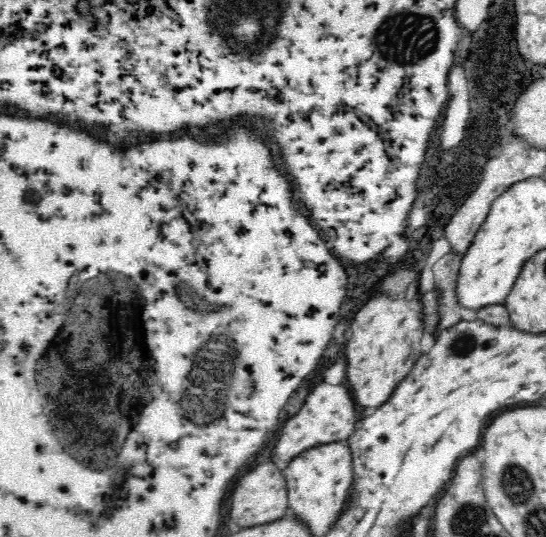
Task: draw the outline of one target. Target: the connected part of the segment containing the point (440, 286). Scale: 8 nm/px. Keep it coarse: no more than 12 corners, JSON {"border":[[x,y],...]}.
{"border":[[449,253],[431,268],[437,295],[435,340],[463,320],[456,293],[461,261]]}

